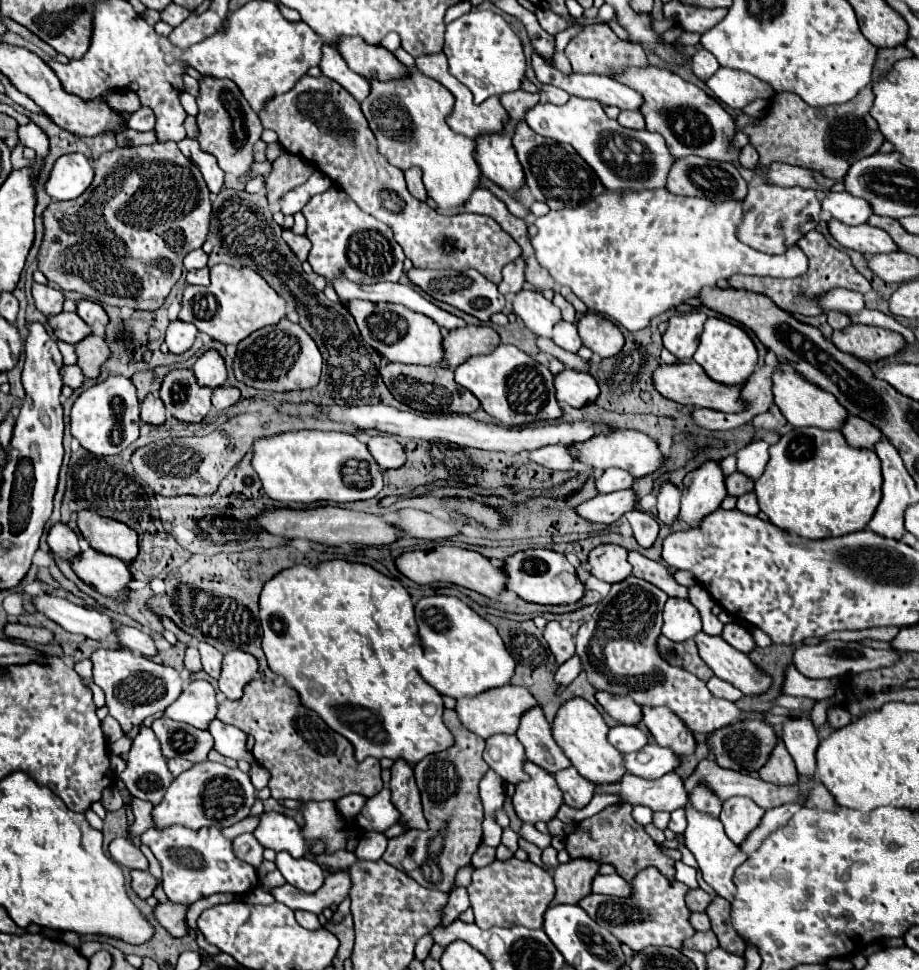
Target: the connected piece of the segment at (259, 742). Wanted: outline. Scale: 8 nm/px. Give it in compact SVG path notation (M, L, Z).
M253 679L239 701L223 699L219 703L217 719L253 735L253 757L271 773L269 789L277 801L335 801L349 793L373 797L383 787L379 761L367 757L363 763L357 763L353 745L335 733L315 711L301 705L299 693L289 685L269 685Z

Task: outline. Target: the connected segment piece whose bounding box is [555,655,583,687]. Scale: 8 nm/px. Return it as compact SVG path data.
M573 655L567 663L563 663L563 665L559 667L559 671L555 673L555 681L557 681L559 685L567 687L581 671L583 671L583 665L579 665L579 657Z

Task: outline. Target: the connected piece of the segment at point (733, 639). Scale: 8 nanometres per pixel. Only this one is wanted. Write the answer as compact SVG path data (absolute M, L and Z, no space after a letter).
M727 623L725 629L723 629L723 635L721 635L729 645L733 645L735 649L743 651L743 653L751 653L753 649L757 649L755 641L753 641L753 635L741 627L739 623Z

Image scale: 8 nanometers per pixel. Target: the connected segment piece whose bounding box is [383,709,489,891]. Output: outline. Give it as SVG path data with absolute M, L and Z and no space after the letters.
M445 709L443 721L455 735L455 745L451 749L425 757L413 767L429 829L405 831L403 835L389 839L387 851L383 853L383 859L401 871L405 871L403 859L413 859L415 865L407 871L407 875L413 877L419 885L437 891L449 891L453 887L457 871L469 865L471 855L481 843L483 805L479 799L479 781L489 771L489 765L483 761L485 739L467 731L467 727L461 725L457 713L451 709Z

